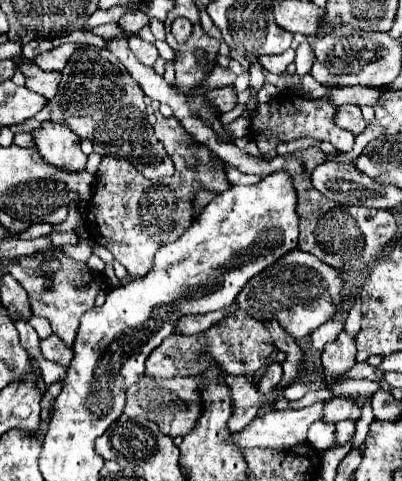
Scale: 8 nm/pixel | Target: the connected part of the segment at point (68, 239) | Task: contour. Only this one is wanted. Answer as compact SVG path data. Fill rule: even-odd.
M52 232L50 234L50 238L52 238L52 244L54 246L64 246L64 244L78 244L78 236L72 232L72 234L68 234L68 232Z

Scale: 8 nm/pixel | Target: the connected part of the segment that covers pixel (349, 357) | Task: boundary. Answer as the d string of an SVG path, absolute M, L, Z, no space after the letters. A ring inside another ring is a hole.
M346 330L338 334L338 338L324 346L322 350L322 366L326 370L326 382L334 384L342 380L342 374L348 372L356 364L356 342Z

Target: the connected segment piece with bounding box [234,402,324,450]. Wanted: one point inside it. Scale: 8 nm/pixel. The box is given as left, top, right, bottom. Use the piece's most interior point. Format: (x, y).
(281, 428)

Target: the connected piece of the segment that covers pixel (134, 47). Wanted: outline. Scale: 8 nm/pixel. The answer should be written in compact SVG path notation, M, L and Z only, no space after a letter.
M138 36L128 38L128 46L130 46L130 50L134 52L134 56L136 56L142 64L146 64L146 66L152 66L152 64L156 62L156 58L158 58L156 46L150 44L150 42L146 42L146 40L142 40L142 38L138 38Z

